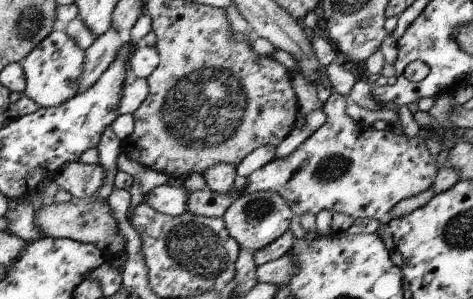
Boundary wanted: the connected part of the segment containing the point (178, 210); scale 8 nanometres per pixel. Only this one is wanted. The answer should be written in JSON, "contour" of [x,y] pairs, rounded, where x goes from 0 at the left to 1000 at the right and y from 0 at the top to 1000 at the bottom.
{"contour":[[[351,612],[323,625],[307,652],[307,672],[330,706],[372,726],[393,709],[395,639],[389,625],[374,629]]]}

